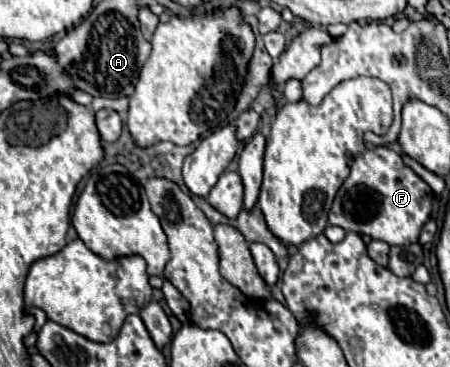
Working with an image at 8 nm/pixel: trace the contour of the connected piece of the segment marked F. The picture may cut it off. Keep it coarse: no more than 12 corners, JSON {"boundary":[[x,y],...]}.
{"boundary":[[397,152],[353,156],[329,222],[417,242],[431,188]]}

